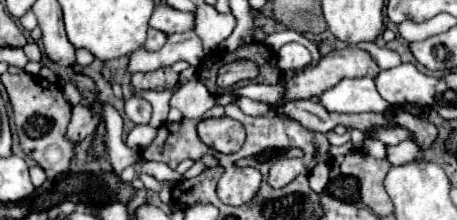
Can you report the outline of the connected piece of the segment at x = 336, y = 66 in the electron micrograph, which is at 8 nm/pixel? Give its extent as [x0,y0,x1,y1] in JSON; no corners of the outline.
[283,47,379,99]

